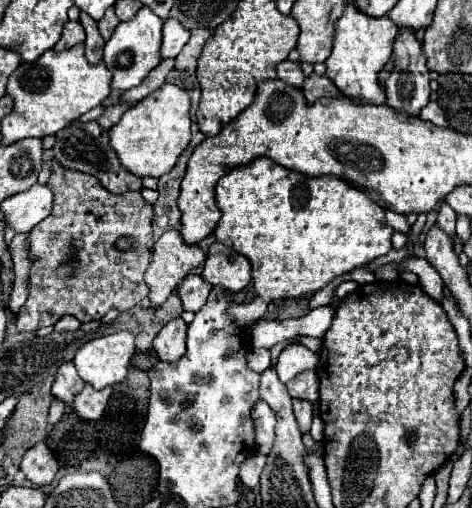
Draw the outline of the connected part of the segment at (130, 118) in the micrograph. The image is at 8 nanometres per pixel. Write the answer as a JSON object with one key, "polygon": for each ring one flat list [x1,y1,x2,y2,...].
{"polygon":[[165,83,153,95,141,99,135,107,131,107,117,125,111,127,111,147,117,151,121,165,129,169,137,177,155,177,169,173,179,155,191,141,191,97,187,91,181,91,177,85]]}

